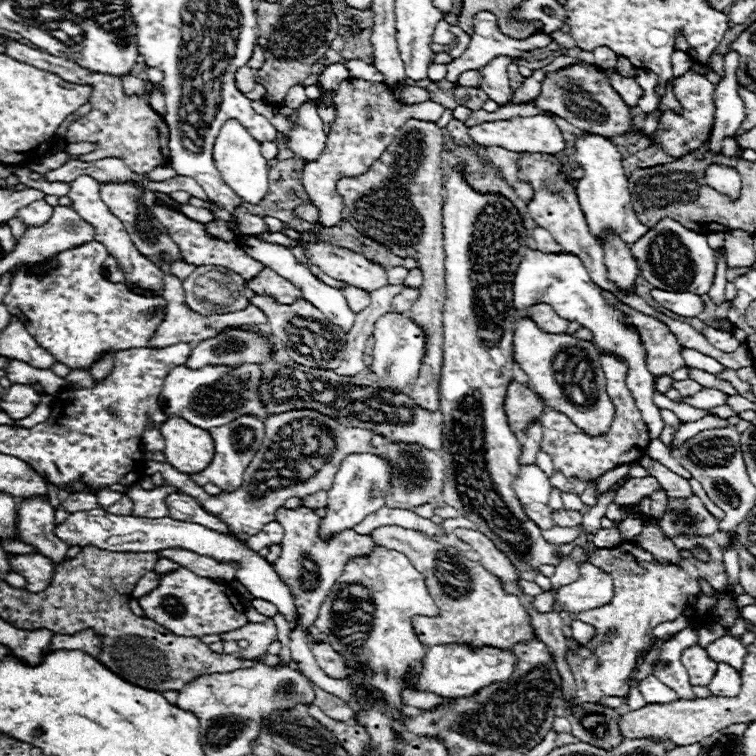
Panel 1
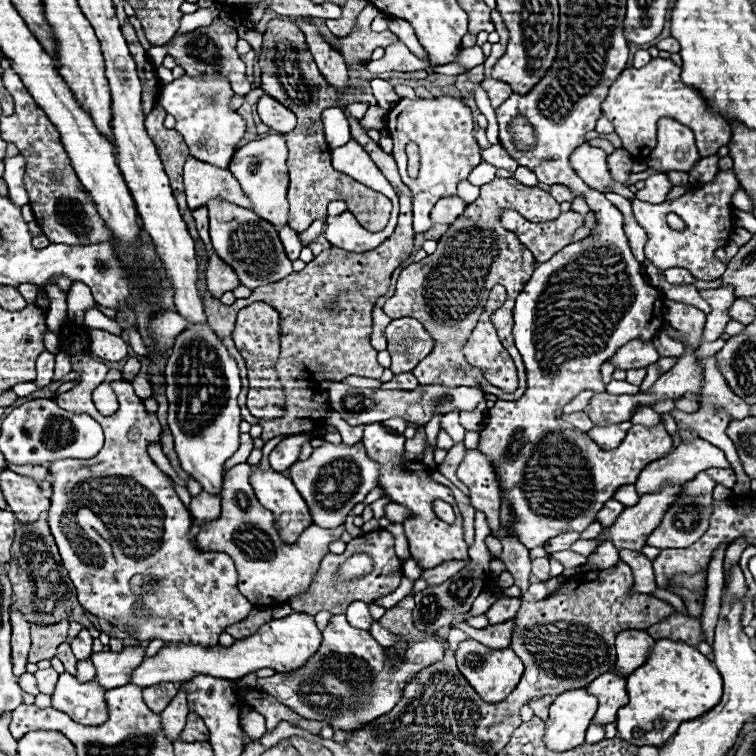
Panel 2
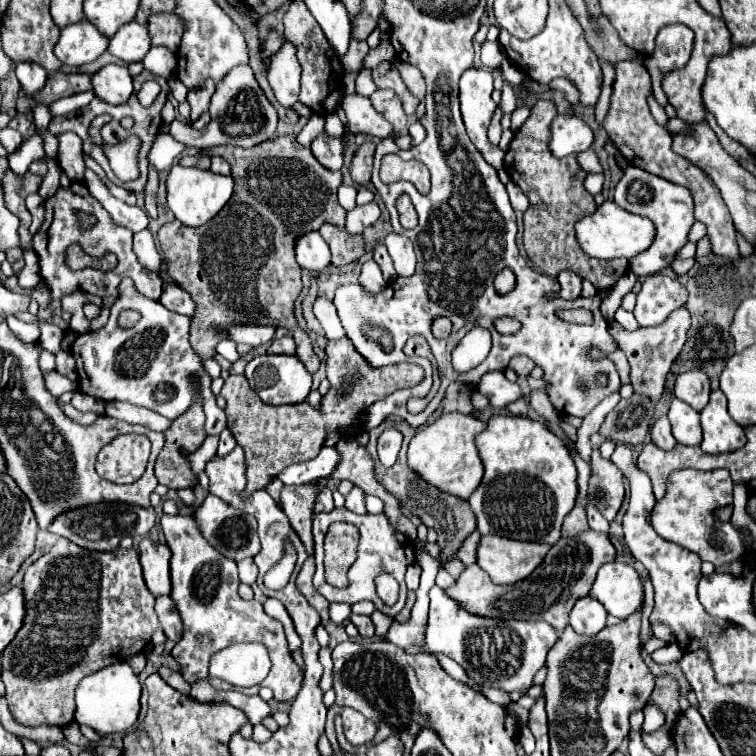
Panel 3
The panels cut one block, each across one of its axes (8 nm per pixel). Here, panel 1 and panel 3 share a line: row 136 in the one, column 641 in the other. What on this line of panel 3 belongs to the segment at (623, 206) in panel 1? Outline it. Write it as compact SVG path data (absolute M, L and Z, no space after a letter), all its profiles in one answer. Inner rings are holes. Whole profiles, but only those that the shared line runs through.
M620 562L604 564L598 570L590 596L602 602L602 606L610 616L626 620L644 602L642 578L628 564L620 564Z

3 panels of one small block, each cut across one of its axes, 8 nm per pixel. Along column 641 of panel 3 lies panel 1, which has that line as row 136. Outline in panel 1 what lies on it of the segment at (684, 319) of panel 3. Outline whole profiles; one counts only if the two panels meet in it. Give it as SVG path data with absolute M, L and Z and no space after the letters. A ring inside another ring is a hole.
M344 80L340 90L334 96L336 102L336 122L326 138L326 148L316 162L308 162L302 174L302 188L308 194L308 200L318 208L318 224L320 226L338 226L344 218L344 202L342 196L336 192L336 180L342 176L358 176L364 174L370 164L380 158L384 148L394 140L396 132L408 118L418 120L438 120L444 106L426 100L418 104L400 104L394 100L392 92L386 84L380 82L366 82L366 80Z

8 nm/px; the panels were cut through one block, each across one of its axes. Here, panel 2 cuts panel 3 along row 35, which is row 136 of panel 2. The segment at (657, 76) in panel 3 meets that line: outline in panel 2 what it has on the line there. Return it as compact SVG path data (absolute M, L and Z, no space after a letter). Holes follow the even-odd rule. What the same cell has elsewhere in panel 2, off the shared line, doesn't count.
M662 118L658 122L658 144L648 156L650 168L662 172L688 172L698 162L698 156L694 134L686 126L680 126L672 118Z

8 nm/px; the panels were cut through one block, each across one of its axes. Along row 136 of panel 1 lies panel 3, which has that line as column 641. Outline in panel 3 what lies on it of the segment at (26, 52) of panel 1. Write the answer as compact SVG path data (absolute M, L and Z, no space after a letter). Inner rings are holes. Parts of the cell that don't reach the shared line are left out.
M618 62L616 64L616 82L614 82L614 94L612 94L612 106L604 120L604 130L608 132L614 146L620 150L620 154L626 158L628 164L638 166L650 174L656 174L664 180L670 180L672 184L680 184L692 192L694 198L694 218L700 220L706 226L706 236L710 240L710 248L716 256L722 256L726 260L738 262L740 252L736 244L736 230L732 224L732 216L718 192L718 188L712 184L710 176L696 168L692 162L684 160L682 156L672 152L672 136L666 128L662 128L654 116L650 114L646 96L650 94L650 74L640 62Z

